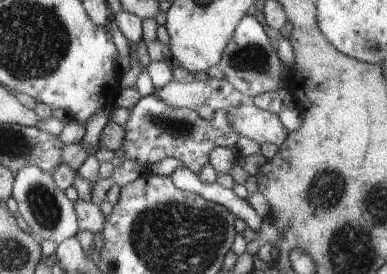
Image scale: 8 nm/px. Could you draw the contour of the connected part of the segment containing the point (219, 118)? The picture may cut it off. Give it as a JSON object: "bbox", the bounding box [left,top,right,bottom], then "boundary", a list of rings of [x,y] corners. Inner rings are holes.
{"bbox":[121,96,241,174],"boundary":[[[143,96],[131,109],[124,124],[125,137],[121,149],[125,158],[146,167],[164,157],[175,157],[194,174],[210,163],[209,154],[217,147],[234,148],[241,137],[227,121],[227,113],[214,113],[211,120],[201,118],[195,109],[171,107],[157,96]]]}

